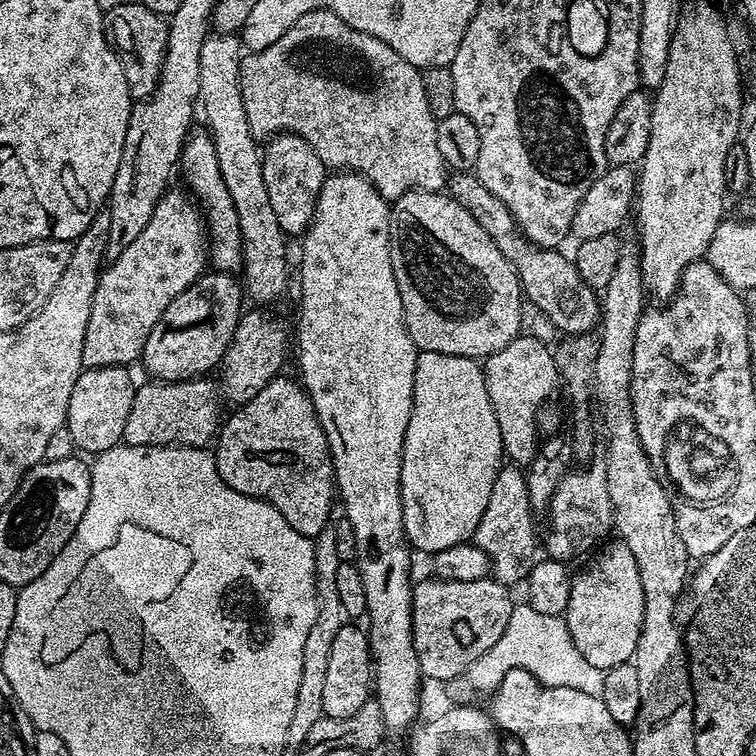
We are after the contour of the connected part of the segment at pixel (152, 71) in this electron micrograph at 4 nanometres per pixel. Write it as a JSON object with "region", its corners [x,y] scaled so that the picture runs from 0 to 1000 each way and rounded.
{"region":[[[187,3],[151,8],[138,16],[138,48],[161,82],[176,134],[194,132],[206,116],[222,54],[222,34],[224,28],[218,22],[201,17]]]}

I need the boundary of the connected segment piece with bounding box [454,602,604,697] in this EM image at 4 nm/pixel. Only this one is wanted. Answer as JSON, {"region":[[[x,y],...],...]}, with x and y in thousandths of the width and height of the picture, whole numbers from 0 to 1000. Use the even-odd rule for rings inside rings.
{"region":[[[697,796],[684,798],[679,803],[675,823],[669,828],[669,839],[664,839],[664,844],[659,844],[659,849],[653,849],[653,854],[648,854],[648,860],[643,860],[643,865],[638,865],[638,870],[632,870],[632,876],[623,878],[611,894],[603,896],[601,909],[608,915],[649,918],[656,914],[667,893],[681,884],[696,886],[700,894],[705,894],[712,903],[721,905],[725,910],[749,907],[754,913],[770,913],[770,918],[791,922],[796,918],[798,888],[791,881],[780,881],[780,876],[775,876],[775,870],[770,870],[765,854],[759,854],[759,844],[754,839],[745,815],[712,812],[712,807],[706,807]]]}

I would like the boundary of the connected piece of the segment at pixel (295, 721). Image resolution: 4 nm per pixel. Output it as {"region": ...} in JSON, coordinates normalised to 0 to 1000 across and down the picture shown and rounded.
{"region":[[[443,702],[422,704],[415,712],[415,759],[418,761],[418,816],[415,828],[407,831],[405,854],[399,860],[399,902],[394,902],[394,925],[389,929],[389,946],[384,948],[381,984],[401,985],[410,971],[410,960],[430,947],[426,939],[426,911],[431,902],[431,885],[437,876],[437,858],[447,833],[462,824],[463,816],[458,802],[452,802],[447,786],[447,749],[452,743],[447,738],[447,721],[443,720]]]}

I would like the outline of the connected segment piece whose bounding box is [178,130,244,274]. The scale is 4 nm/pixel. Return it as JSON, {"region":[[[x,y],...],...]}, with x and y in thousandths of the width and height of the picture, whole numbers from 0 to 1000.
{"region":[[[267,172],[261,180],[259,176],[250,179],[245,185],[243,197],[238,201],[235,222],[239,229],[243,226],[243,238],[250,249],[247,253],[262,266],[262,275],[267,282],[267,291],[272,298],[272,339],[279,353],[288,360],[316,361],[323,343],[323,329],[317,320],[315,283],[304,251],[299,249],[299,241],[294,235],[294,225],[288,220],[286,193],[274,173]]]}

